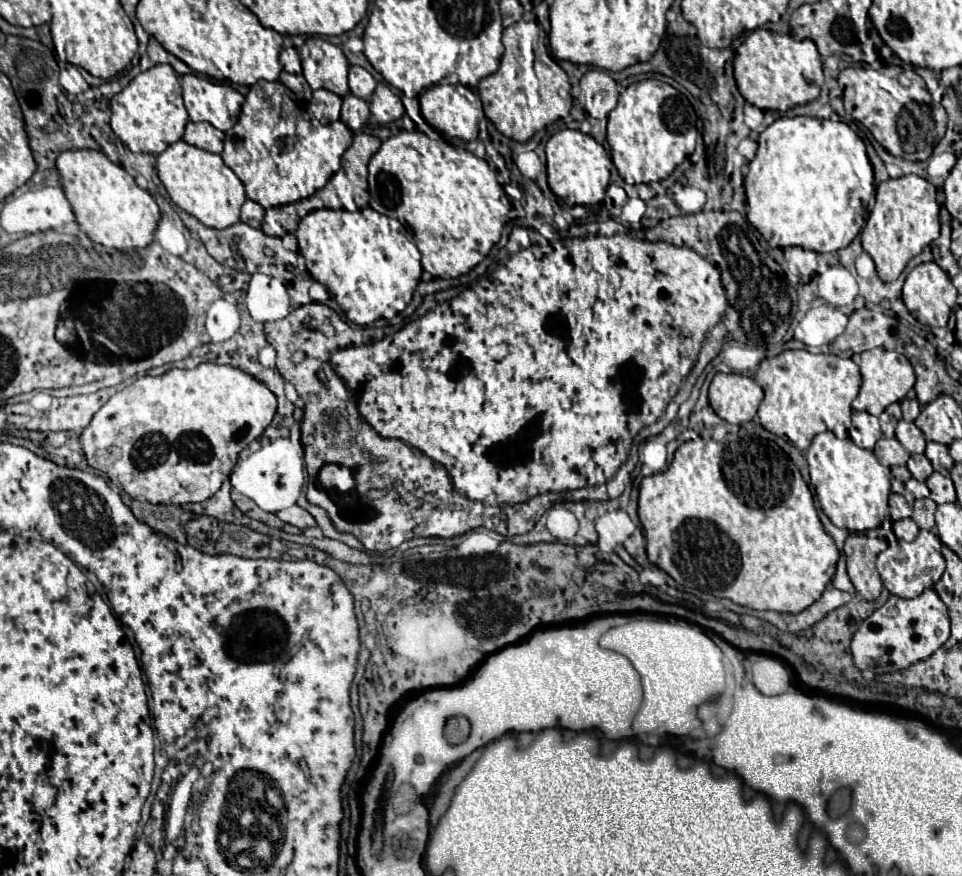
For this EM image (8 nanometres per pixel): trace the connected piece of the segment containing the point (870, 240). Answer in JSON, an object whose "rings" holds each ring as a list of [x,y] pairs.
{"rings":[[[903,175],[877,185],[877,201],[861,231],[863,249],[877,265],[883,281],[895,281],[909,259],[919,255],[931,241],[939,237],[939,203],[935,187],[919,175]]]}

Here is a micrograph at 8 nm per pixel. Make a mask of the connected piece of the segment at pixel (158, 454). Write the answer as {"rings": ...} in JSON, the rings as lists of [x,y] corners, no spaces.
{"rings":[[[201,363],[197,365],[195,369],[169,369],[167,373],[159,375],[159,377],[151,377],[151,375],[145,375],[145,377],[139,377],[135,379],[129,387],[125,387],[123,391],[115,393],[91,419],[91,423],[83,429],[81,433],[81,445],[83,445],[83,451],[85,451],[85,457],[87,457],[87,463],[97,469],[101,475],[107,475],[109,481],[125,491],[129,497],[137,499],[137,501],[149,501],[149,503],[161,503],[161,505],[183,505],[183,503],[201,503],[209,497],[213,497],[221,483],[225,479],[229,479],[235,463],[237,463],[237,455],[241,453],[241,449],[251,443],[253,439],[257,439],[273,421],[277,413],[277,397],[269,391],[269,387],[265,387],[265,383],[261,383],[259,379],[255,379],[253,375],[237,369],[237,367],[231,367],[231,365],[217,365],[217,363]]]}

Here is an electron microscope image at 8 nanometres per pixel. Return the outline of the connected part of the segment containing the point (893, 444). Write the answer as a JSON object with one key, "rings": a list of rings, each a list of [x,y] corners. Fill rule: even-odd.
{"rings":[[[881,437],[875,443],[875,457],[879,459],[881,465],[885,467],[904,466],[909,461],[909,451],[905,451],[905,447],[897,441],[897,439],[885,439]]]}

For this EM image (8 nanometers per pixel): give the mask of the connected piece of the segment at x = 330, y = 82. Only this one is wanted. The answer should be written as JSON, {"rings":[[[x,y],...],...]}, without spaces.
{"rings":[[[309,37],[299,53],[303,63],[303,75],[311,89],[329,89],[341,97],[349,93],[350,64],[337,45],[321,37]]]}

